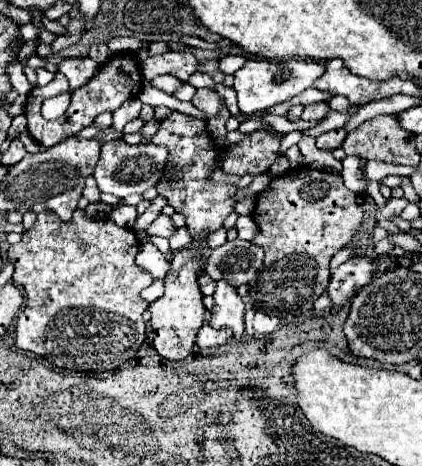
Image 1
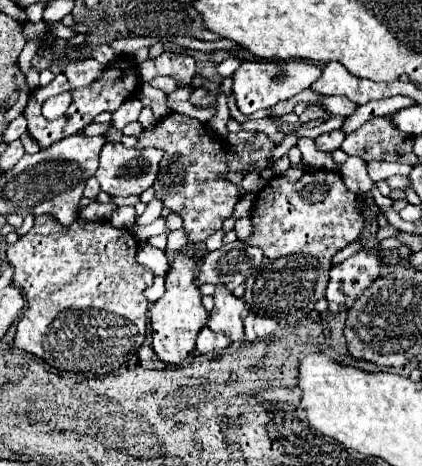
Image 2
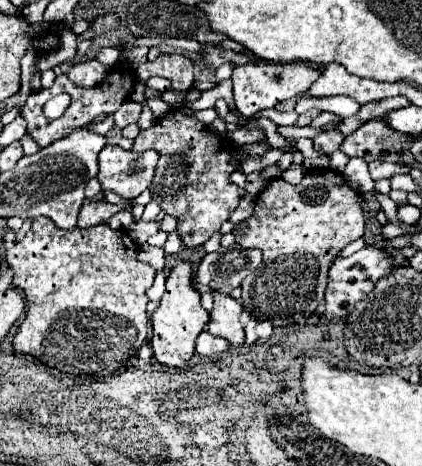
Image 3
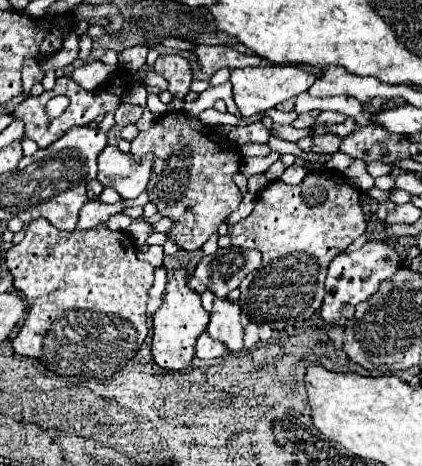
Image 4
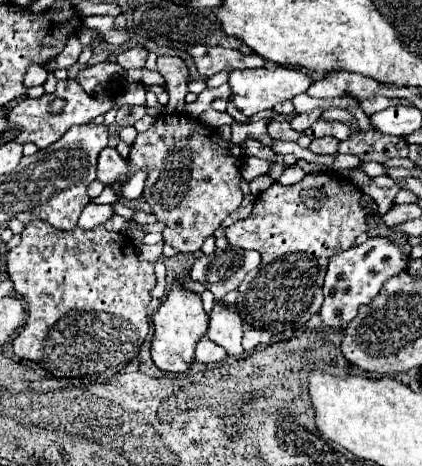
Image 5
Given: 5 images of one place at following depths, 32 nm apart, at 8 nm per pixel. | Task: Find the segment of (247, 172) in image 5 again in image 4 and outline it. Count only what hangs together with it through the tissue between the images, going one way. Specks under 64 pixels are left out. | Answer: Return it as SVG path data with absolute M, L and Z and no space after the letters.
M270 152L270 156L266 156L266 158L242 158L240 172L246 178L250 178L254 174L264 174L278 158L280 158L280 154L276 154L276 152Z

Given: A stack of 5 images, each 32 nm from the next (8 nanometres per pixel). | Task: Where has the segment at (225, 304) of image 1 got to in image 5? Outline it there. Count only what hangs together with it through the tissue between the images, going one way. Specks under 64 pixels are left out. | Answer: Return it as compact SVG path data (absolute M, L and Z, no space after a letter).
M216 304L210 312L210 328L208 338L222 346L228 356L242 356L242 336L244 336L244 324L240 316L236 316L232 306Z

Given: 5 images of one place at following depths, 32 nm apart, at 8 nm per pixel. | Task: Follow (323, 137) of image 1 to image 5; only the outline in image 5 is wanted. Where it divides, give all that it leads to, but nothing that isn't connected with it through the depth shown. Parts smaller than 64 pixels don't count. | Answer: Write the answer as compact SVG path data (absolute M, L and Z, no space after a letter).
M328 136L324 138L312 138L312 144L308 146L310 152L314 154L336 154L336 148L338 148L338 140L332 140Z

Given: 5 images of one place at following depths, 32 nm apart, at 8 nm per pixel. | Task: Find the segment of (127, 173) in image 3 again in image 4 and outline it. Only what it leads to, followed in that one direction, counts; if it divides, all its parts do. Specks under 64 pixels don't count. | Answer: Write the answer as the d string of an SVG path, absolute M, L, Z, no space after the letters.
M106 146L98 156L98 180L102 186L114 188L122 198L138 198L148 180L152 168L152 156L144 158L144 164L132 164L132 154L122 154L116 146Z

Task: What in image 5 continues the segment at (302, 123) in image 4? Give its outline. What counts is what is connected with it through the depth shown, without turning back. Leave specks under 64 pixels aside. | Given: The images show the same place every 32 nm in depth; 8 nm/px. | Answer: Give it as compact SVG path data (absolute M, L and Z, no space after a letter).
M316 108L316 110L312 110L312 112L306 112L306 114L300 114L300 116L296 116L296 118L290 122L290 126L292 126L294 130L298 130L298 132L304 132L320 114L322 114L320 108Z

